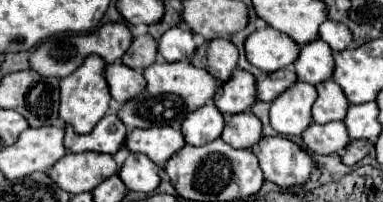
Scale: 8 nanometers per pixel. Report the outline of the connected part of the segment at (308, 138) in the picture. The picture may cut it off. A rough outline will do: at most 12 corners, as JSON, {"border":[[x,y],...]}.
{"border":[[342,121],[312,123],[302,133],[312,153],[342,153],[350,143]]}

